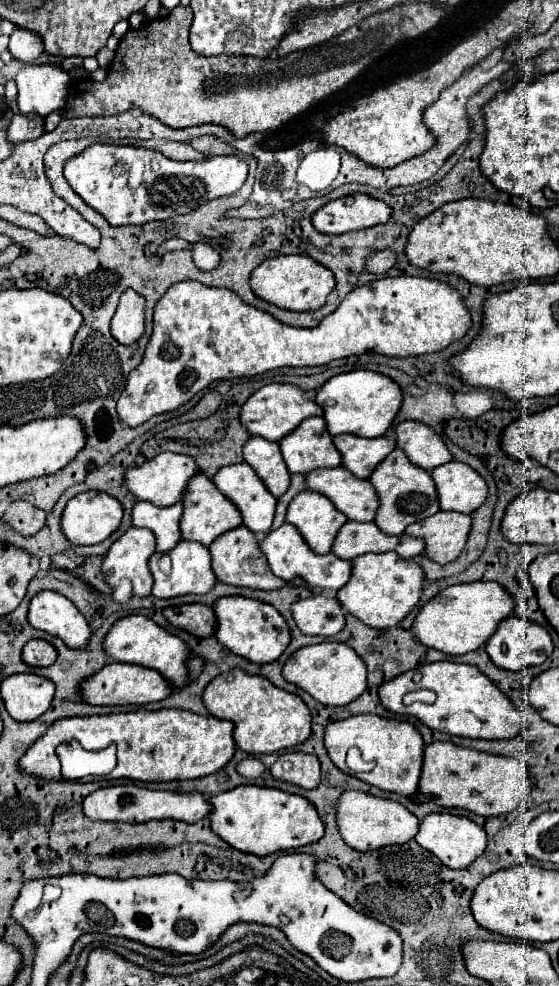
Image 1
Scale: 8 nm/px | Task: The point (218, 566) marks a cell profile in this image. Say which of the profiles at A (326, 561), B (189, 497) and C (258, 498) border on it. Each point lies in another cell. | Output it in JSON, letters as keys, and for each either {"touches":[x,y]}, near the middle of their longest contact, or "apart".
{"A":{"touches":[267,563]},"B":{"touches":[224,532]},"C":{"touches":[250,530]}}

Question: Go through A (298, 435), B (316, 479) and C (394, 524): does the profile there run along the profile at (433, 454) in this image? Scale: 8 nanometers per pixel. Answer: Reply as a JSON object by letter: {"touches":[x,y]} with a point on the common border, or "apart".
{"A":"apart","B":"apart","C":{"touches":[411,462]}}

